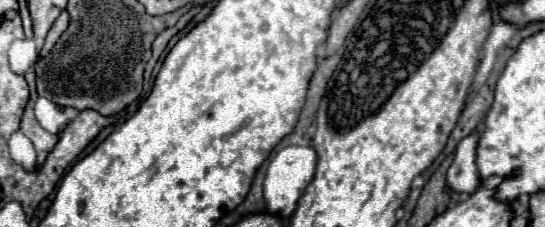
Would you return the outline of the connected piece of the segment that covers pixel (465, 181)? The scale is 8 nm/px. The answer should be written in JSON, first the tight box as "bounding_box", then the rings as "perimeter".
{"bounding_box":[447,131,481,193],"perimeter":[[[473,131],[467,135],[459,145],[455,159],[447,171],[447,185],[451,191],[457,193],[473,193],[479,183],[477,175],[477,139],[481,137],[481,131]]]}

